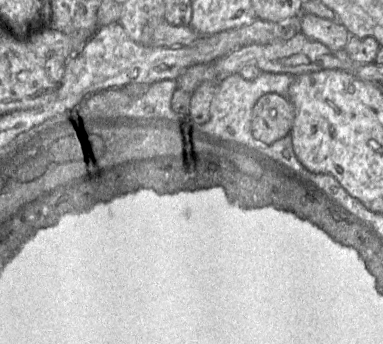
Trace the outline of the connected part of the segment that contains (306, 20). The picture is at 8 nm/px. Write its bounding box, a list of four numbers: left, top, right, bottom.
[301,13,350,50]

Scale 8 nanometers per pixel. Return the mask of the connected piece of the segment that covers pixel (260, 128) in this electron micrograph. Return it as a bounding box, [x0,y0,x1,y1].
[253,93,294,144]

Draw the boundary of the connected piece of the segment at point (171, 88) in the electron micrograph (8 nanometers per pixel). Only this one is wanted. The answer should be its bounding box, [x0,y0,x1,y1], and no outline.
[117,79,178,121]

